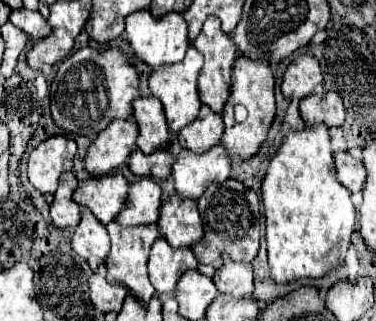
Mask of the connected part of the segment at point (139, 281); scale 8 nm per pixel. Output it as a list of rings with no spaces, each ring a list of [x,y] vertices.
[[[110,222],[106,226],[110,238],[112,238],[112,248],[106,256],[106,266],[108,266],[108,282],[112,284],[124,284],[134,296],[142,298],[148,302],[154,294],[154,286],[148,280],[148,252],[154,244],[154,240],[160,236],[158,234],[158,224],[146,224],[146,226],[128,226],[122,228],[118,222]]]

